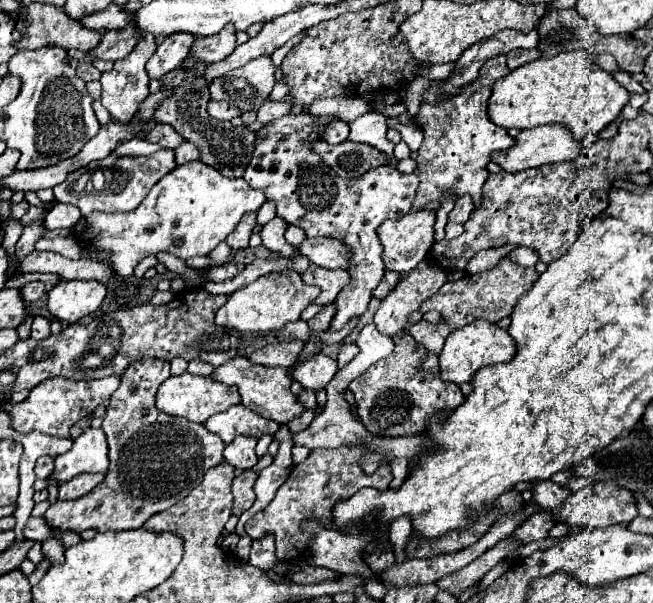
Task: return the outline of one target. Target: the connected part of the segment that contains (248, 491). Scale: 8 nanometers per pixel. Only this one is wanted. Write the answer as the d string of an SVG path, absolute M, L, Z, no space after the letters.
M242 471L238 473L238 477L234 477L234 485L232 485L232 493L234 493L234 509L232 515L240 517L246 509L252 507L254 503L254 483L258 479L258 471Z

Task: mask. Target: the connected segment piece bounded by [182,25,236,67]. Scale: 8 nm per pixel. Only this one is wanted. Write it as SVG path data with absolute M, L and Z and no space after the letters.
M226 25L220 33L212 37L196 39L192 43L190 57L186 57L182 67L192 67L196 65L196 61L204 61L204 63L222 61L234 51L234 47L236 47L236 29L232 29L232 25Z

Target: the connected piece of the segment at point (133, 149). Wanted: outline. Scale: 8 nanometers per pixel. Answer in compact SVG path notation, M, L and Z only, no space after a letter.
M134 137L132 141L122 143L114 153L116 155L152 155L161 149L158 143L148 143L148 141L140 141L138 137Z

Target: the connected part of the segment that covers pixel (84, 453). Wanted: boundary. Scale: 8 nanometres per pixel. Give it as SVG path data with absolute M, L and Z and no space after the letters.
M86 429L68 453L54 459L52 479L60 485L82 473L106 473L108 469L108 443L102 429Z

